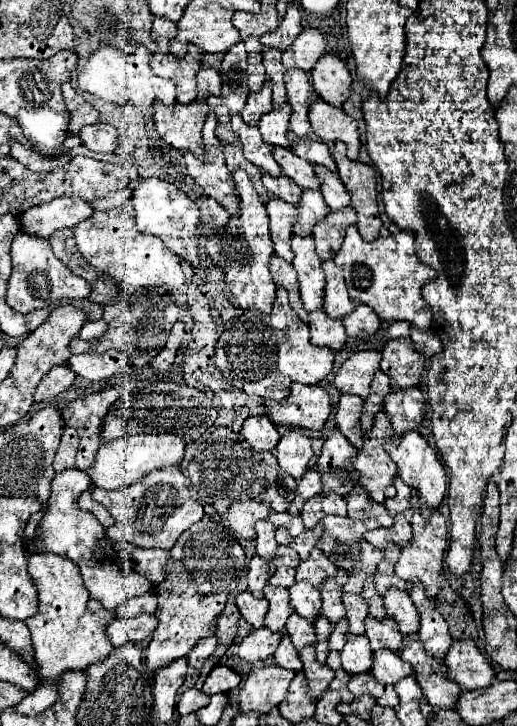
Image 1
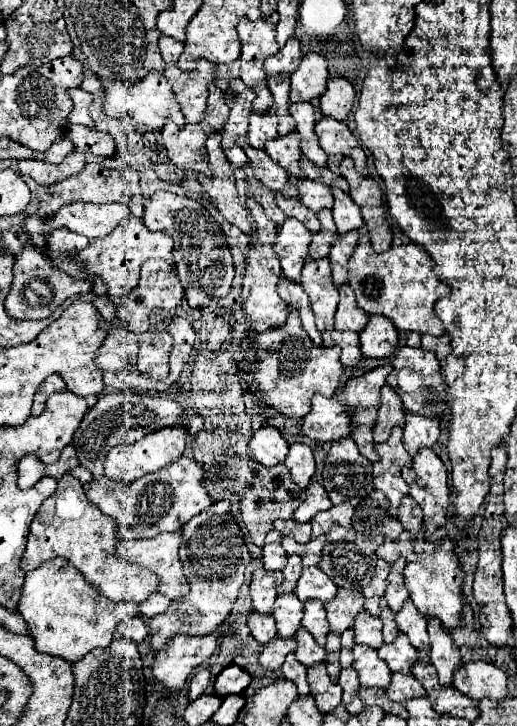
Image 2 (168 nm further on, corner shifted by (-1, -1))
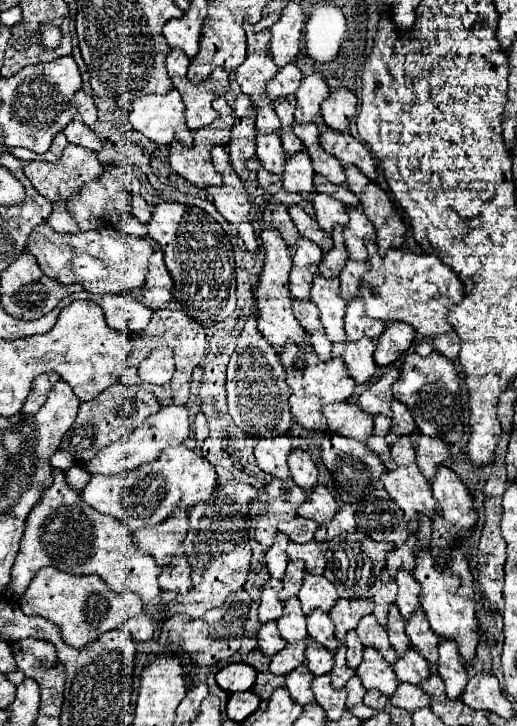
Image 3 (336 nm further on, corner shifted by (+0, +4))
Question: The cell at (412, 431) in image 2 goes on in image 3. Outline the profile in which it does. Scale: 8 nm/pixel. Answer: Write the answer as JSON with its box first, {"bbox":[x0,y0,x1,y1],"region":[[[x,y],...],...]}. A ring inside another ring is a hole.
{"bbox":[417,435,449,481],"region":[[[419,435],[417,439],[417,465],[427,481],[433,481],[437,467],[447,461],[449,447],[439,437]]]}

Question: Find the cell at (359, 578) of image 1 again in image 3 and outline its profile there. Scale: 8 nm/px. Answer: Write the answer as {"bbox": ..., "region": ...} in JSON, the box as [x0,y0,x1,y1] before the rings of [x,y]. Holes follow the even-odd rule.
{"bbox":[372,569,398,627],"region":[[[387,569],[381,572],[382,587],[372,597],[374,603],[373,615],[377,617],[377,621],[385,627],[387,625],[387,613],[389,613],[389,605],[395,603],[398,586],[393,577],[389,574]]]}

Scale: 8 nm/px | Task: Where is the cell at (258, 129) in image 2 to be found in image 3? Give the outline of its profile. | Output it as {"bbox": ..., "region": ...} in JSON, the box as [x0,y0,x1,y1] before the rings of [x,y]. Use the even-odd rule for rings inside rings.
{"bbox":[257,133,285,175],"region":[[[259,133],[257,135],[257,159],[261,165],[275,173],[281,175],[285,171],[285,151],[281,147],[281,139],[277,133]]]}

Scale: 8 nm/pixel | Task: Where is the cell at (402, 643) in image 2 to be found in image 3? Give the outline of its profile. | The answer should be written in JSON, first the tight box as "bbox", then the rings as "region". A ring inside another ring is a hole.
{"bbox":[393,649,431,685],"region":[[[407,649],[407,653],[393,663],[393,671],[397,673],[397,679],[401,683],[411,683],[411,685],[419,685],[423,679],[431,677],[427,659],[421,657],[415,649]]]}

